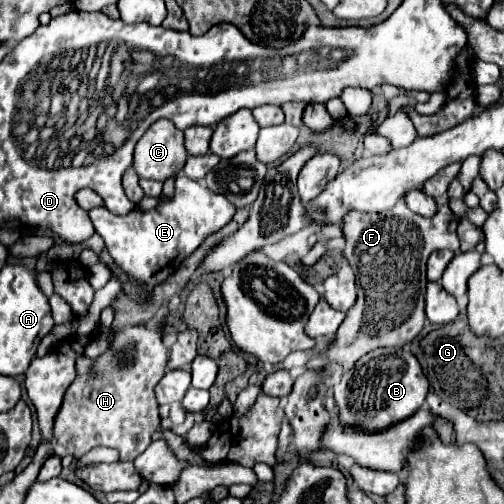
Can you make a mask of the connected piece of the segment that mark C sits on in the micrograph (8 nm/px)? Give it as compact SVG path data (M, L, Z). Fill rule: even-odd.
M162 118L138 140L132 166L140 178L164 182L168 178L176 178L186 164L186 156L184 132L170 120Z

